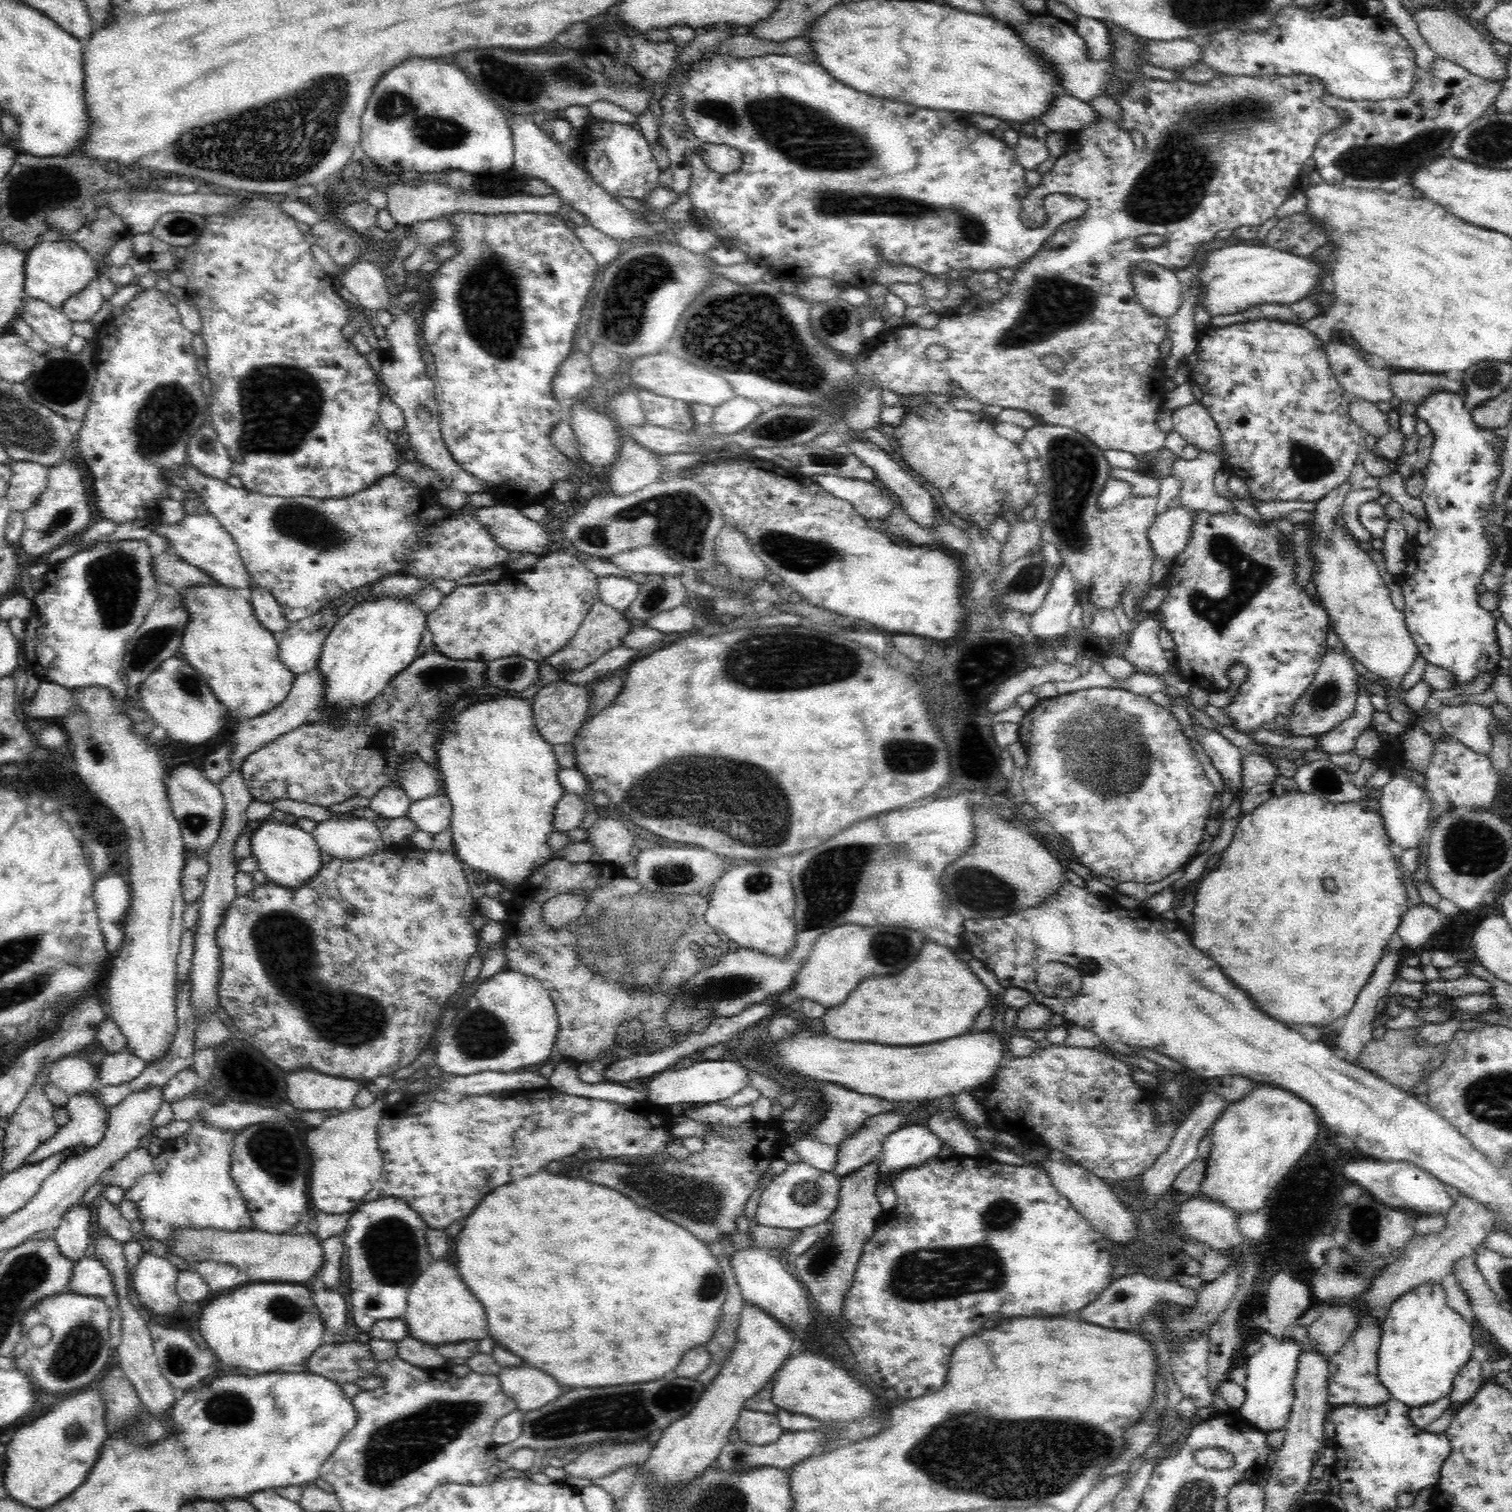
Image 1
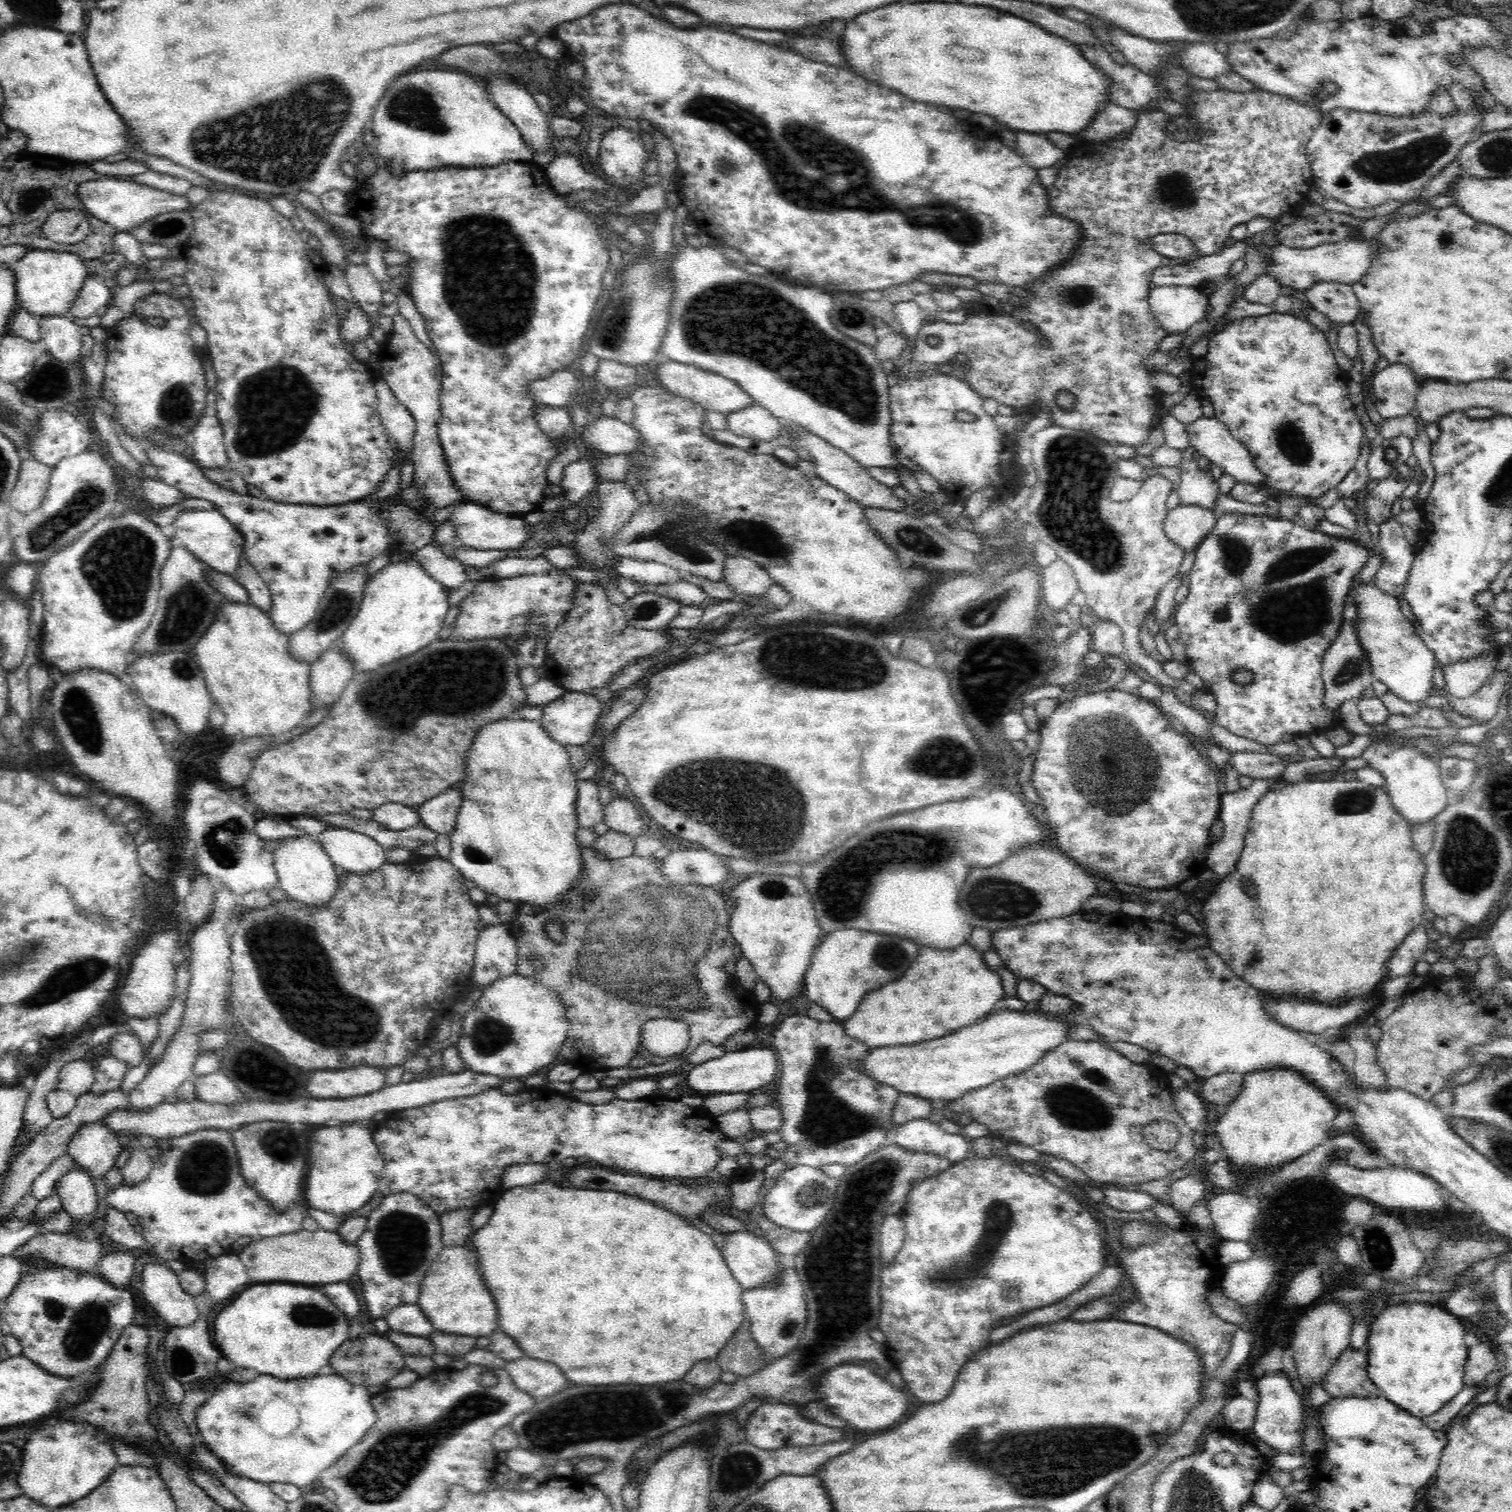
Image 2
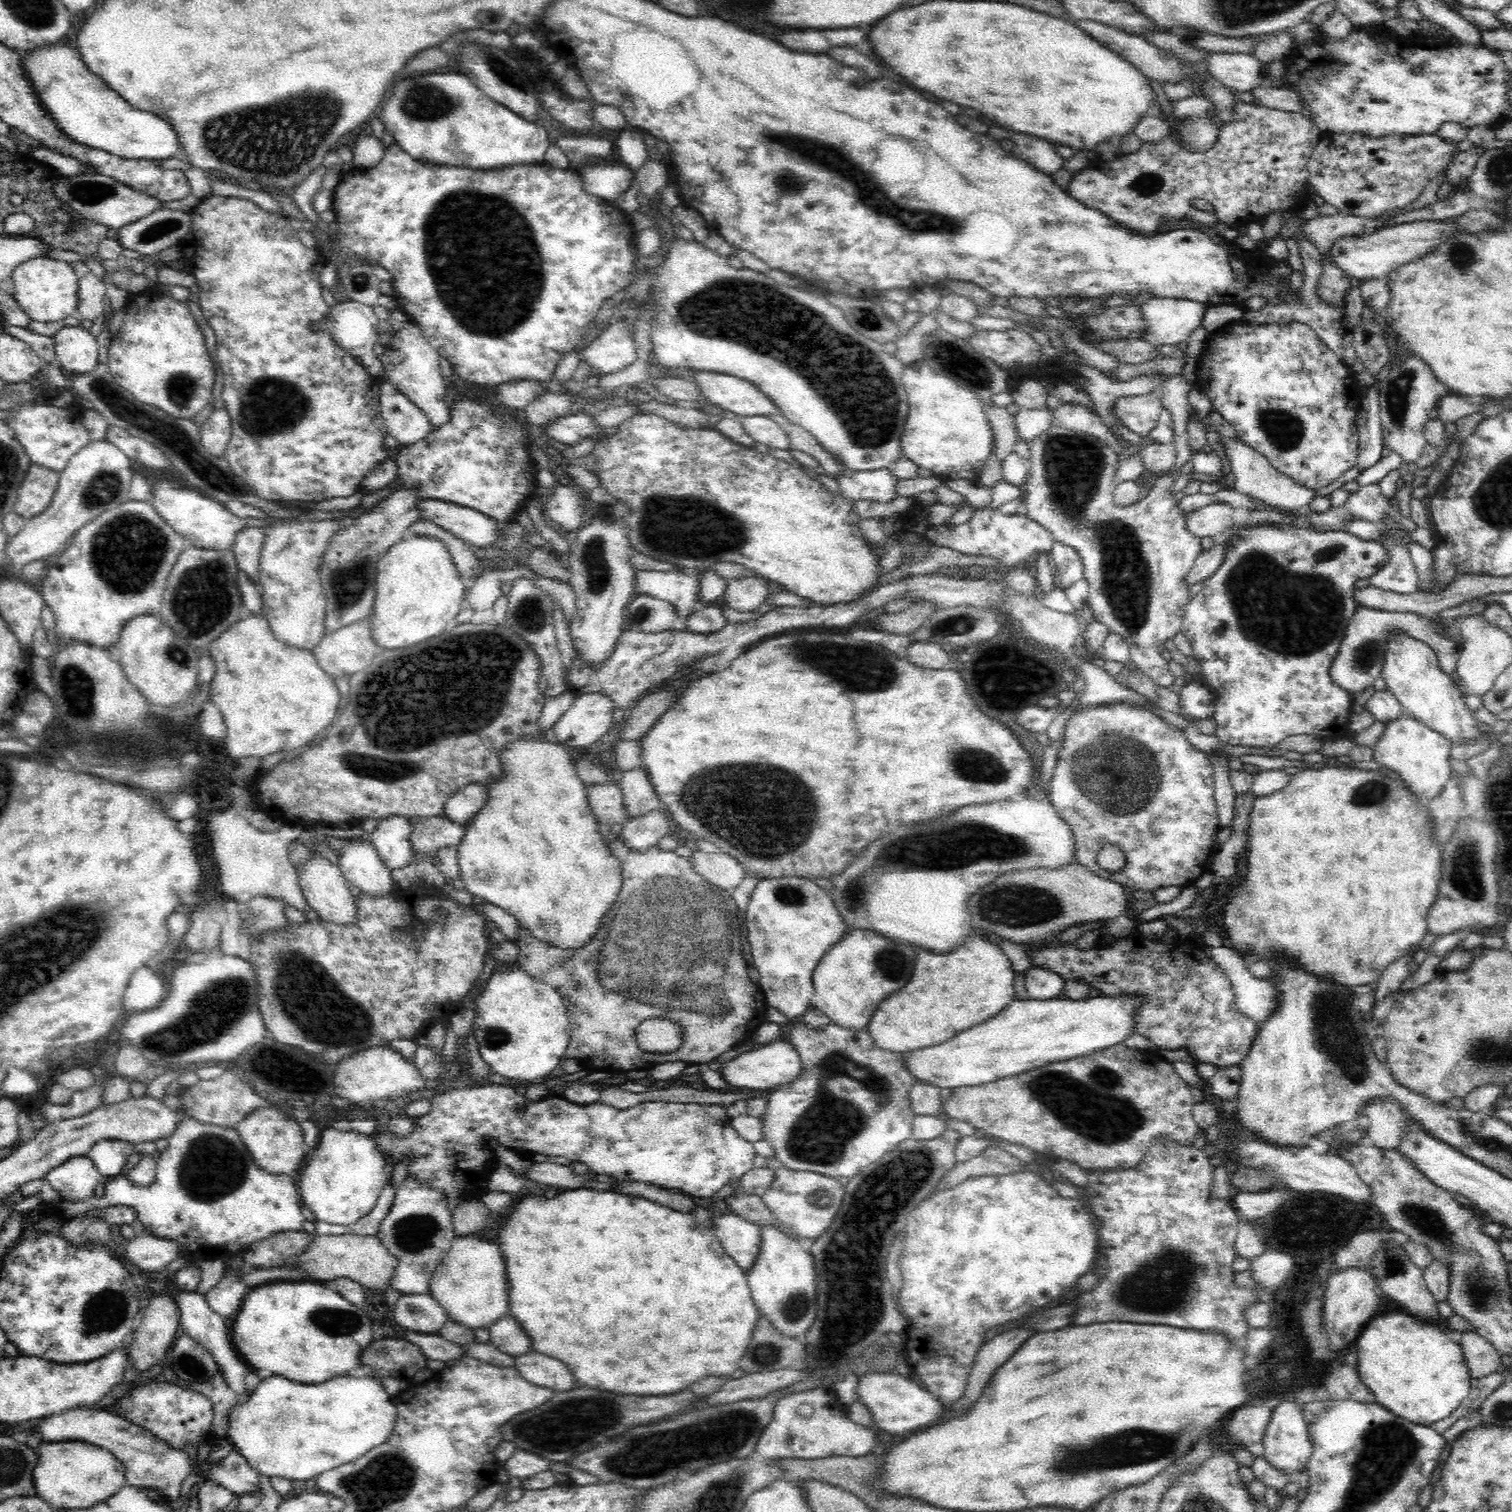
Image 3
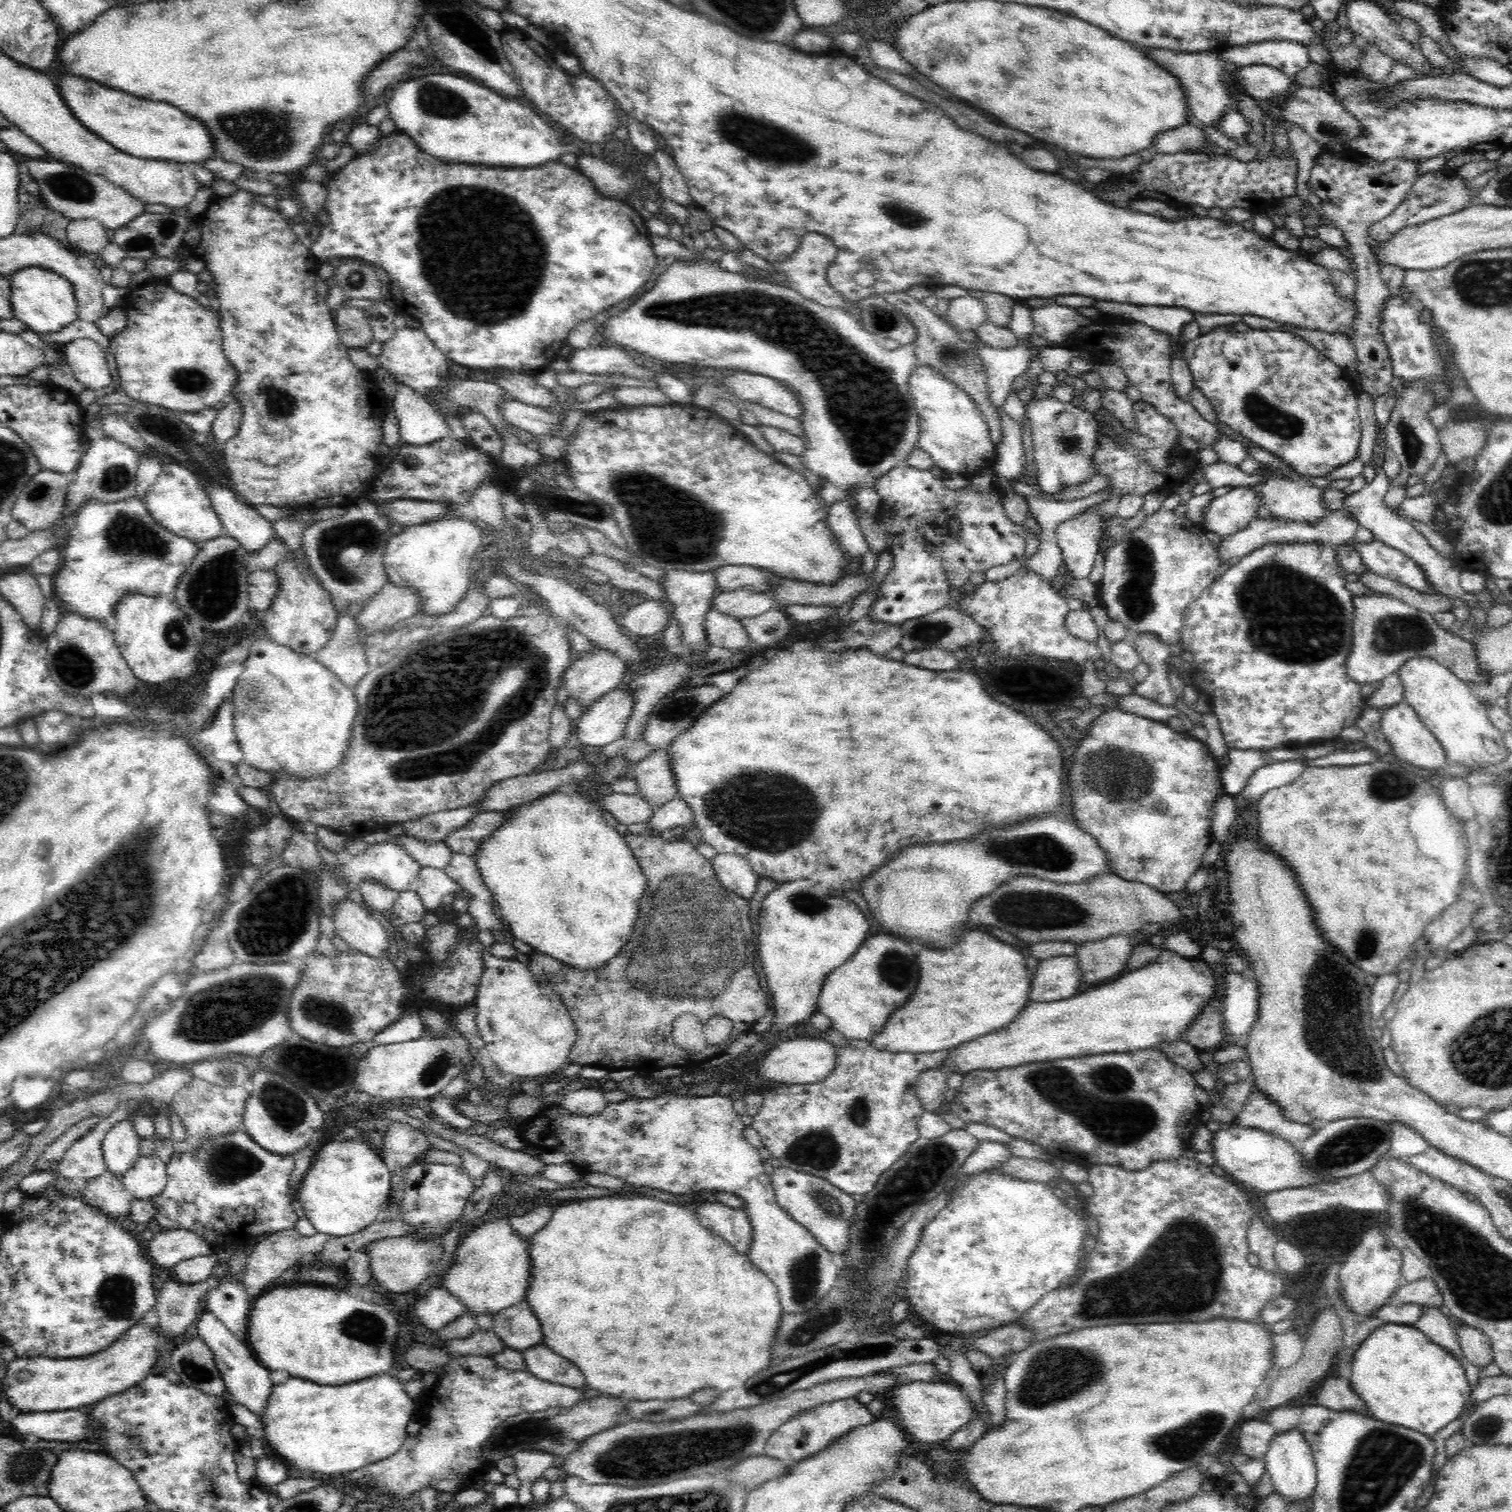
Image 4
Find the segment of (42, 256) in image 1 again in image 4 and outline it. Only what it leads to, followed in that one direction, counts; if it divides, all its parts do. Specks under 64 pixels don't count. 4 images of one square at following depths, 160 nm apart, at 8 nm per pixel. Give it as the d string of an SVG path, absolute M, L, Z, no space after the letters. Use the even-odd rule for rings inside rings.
M38 266L20 269L9 277L11 284L11 309L16 320L38 335L55 334L75 322L78 305L72 283L64 277Z

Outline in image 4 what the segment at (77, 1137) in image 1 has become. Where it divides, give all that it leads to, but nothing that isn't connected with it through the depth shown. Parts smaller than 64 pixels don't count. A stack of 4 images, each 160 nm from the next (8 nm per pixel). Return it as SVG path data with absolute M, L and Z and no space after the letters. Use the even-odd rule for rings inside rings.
M130 1119L112 1126L102 1138L102 1155L108 1171L122 1176L130 1170L141 1157L140 1141Z

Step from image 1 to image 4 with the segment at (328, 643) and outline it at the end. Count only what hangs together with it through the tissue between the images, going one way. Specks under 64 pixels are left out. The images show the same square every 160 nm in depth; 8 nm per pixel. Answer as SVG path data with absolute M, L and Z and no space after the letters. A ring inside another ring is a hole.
M450 509L443 517L406 525L400 534L392 536L385 544L383 565L388 582L417 590L420 595L418 613L443 615L453 611L469 592L470 574L482 556L482 549L482 531L467 518L457 516L456 509Z

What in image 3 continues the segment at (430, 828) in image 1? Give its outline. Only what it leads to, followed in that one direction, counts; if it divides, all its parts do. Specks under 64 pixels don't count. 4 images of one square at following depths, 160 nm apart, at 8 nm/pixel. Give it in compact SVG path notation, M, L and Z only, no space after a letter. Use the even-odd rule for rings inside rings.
M487 780L480 783L468 784L462 790L458 790L454 797L446 802L443 813L446 820L456 822L461 826L468 826L474 821L474 817L483 810L488 803L489 792Z

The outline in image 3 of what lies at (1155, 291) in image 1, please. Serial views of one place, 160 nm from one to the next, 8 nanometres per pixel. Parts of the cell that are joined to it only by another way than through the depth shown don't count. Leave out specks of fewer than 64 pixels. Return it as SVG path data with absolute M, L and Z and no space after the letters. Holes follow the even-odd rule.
M1148 298L1141 305L1153 343L1172 352L1202 326L1207 305L1185 298Z

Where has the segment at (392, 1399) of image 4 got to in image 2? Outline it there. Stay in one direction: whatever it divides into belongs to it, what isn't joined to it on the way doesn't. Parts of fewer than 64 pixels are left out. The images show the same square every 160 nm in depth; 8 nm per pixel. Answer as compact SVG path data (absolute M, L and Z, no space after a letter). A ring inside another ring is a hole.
M331 1371L296 1380L266 1374L245 1383L238 1378L229 1378L197 1408L196 1423L200 1430L197 1436L236 1475L263 1483L292 1483L304 1488L356 1446L378 1421L377 1411L372 1405L373 1395L366 1387L351 1383Z

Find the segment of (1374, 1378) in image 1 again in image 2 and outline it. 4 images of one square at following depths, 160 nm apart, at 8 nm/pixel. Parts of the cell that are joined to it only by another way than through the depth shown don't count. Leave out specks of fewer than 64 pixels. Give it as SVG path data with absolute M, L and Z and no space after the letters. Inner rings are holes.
M1368 1346L1362 1351L1348 1348L1330 1367L1321 1382L1334 1398L1376 1398L1383 1392L1370 1380L1367 1373Z

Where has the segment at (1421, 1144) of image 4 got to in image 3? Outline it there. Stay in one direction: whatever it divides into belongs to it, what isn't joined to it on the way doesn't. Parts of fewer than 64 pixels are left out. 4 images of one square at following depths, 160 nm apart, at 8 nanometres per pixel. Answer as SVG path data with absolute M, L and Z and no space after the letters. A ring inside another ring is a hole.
M1372 1100L1358 1116L1359 1126L1368 1129L1368 1142L1378 1148L1394 1150L1406 1134L1406 1112L1395 1100Z

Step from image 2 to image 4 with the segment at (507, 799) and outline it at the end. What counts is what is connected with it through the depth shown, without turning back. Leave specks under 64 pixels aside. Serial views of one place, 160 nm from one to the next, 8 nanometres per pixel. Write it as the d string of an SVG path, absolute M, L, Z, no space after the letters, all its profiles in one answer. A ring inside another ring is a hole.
M558 788L554 790L554 793L511 809L508 812L511 816L507 819L507 822L478 846L478 852L475 855L482 881L484 881L486 889L492 891L497 912L502 919L508 922L512 936L542 954L547 954L578 970L600 970L600 968L604 968L630 942L630 938L634 934L634 928L636 928L636 920L640 916L640 900L642 900L642 896L648 888L648 879L646 879L643 867L638 863L638 858L632 853L632 849L626 843L623 834L606 823L602 810L596 803L582 797L582 795L562 793L561 788Z

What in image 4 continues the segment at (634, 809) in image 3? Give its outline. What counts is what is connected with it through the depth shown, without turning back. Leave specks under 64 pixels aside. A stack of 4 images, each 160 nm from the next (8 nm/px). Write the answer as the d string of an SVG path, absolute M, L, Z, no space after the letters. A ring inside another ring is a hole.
M668 748L654 751L648 758L638 762L630 775L639 786L638 795L653 807L671 802L676 792L676 775L672 771Z

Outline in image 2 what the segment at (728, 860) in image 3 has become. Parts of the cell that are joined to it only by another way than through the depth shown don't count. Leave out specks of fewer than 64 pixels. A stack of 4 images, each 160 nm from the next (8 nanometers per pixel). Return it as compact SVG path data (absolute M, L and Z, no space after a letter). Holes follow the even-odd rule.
M690 848L672 851L662 860L663 877L677 885L693 884L714 887L733 875L722 856L708 849Z

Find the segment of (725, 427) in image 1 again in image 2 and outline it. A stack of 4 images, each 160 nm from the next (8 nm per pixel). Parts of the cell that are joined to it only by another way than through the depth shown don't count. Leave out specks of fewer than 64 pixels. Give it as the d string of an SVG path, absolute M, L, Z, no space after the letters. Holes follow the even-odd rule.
M753 404L738 412L730 412L726 419L728 419L728 430L738 436L770 442L782 434L783 421L760 405Z

